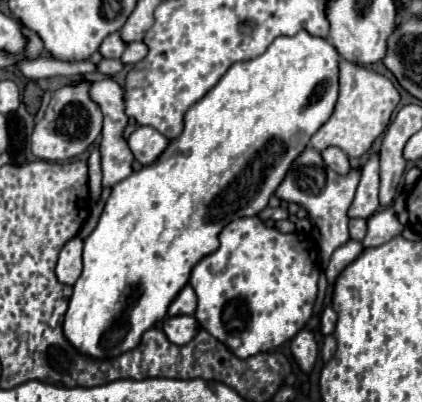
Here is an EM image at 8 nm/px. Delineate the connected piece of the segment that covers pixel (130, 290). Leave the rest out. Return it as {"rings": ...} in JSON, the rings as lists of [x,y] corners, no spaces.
{"rings":[[[300,30],[296,36],[278,36],[264,54],[252,58],[252,60],[244,60],[244,62],[236,62],[228,68],[228,72],[220,78],[220,82],[202,98],[198,100],[184,116],[184,130],[178,138],[170,140],[168,148],[158,156],[158,160],[154,160],[152,164],[144,166],[138,172],[132,172],[126,180],[118,182],[112,192],[110,198],[104,204],[102,216],[96,224],[96,228],[92,230],[92,234],[84,240],[83,243],[83,269],[82,276],[78,278],[78,282],[74,284],[74,294],[70,298],[70,306],[68,312],[64,316],[64,336],[68,338],[68,342],[78,348],[80,352],[92,356],[92,358],[114,358],[122,352],[128,352],[132,348],[138,346],[140,336],[154,326],[156,322],[160,322],[166,316],[166,310],[170,306],[170,302],[174,300],[174,296],[186,286],[192,268],[196,266],[196,262],[208,254],[212,254],[218,248],[218,234],[234,220],[244,218],[244,216],[256,216],[258,212],[262,212],[268,206],[270,196],[276,192],[276,188],[282,184],[286,172],[290,170],[292,162],[298,158],[298,154],[308,146],[312,134],[322,126],[322,122],[326,122],[326,118],[330,118],[334,104],[338,98],[338,52],[336,48],[318,36],[310,36],[306,30]]]}

